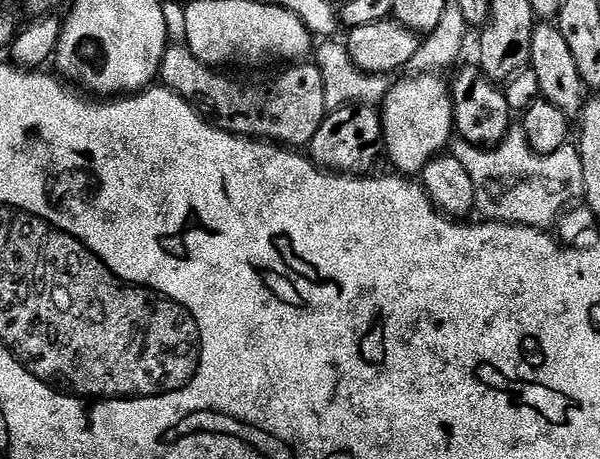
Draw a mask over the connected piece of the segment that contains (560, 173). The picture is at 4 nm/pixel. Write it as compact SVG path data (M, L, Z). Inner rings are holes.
M520 130L509 131L491 150L481 150L463 142L457 145L454 155L472 176L476 187L475 211L481 212L485 221L548 230L573 201L584 195L579 147L565 146L554 150L554 154L543 156L529 146Z

